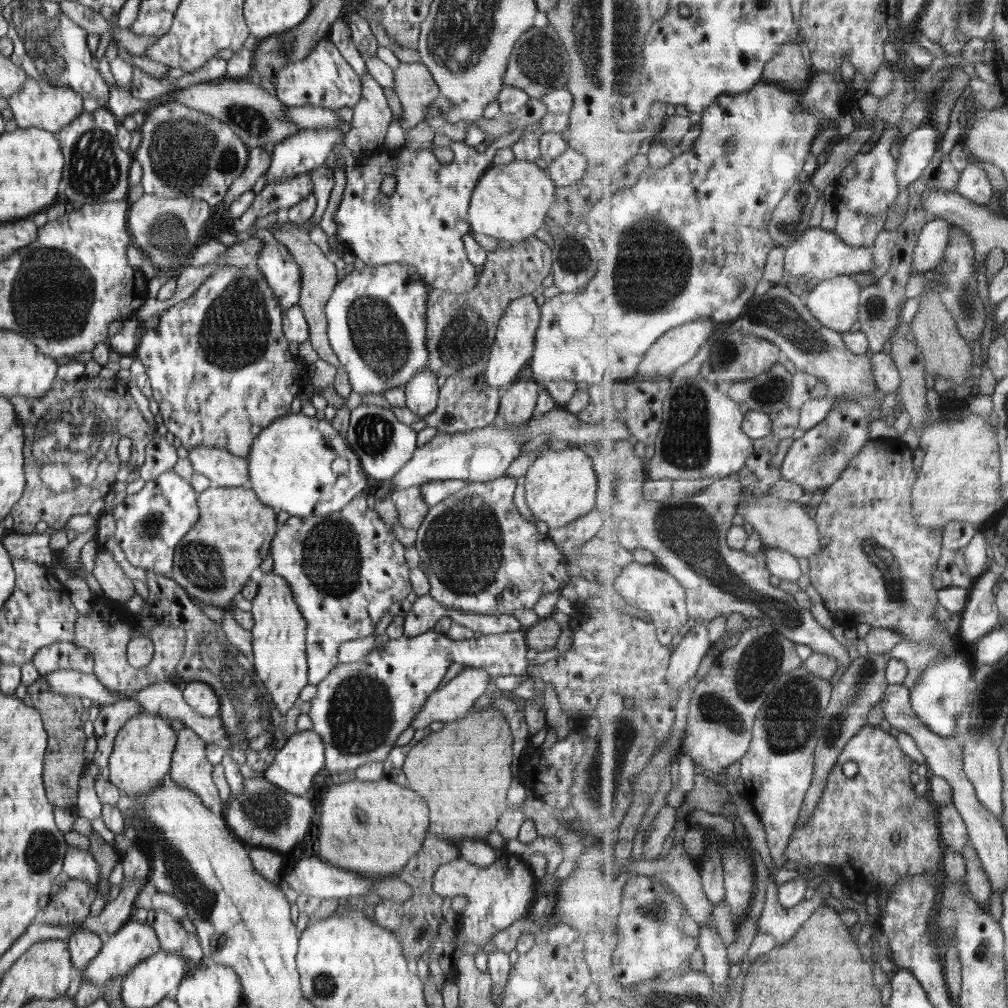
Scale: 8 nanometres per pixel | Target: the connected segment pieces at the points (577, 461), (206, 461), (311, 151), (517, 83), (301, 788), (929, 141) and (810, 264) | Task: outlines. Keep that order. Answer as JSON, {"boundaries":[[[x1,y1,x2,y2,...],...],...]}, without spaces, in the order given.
{"boundaries":[[[579,448,542,452,525,474,525,498,533,515,549,528,560,528,588,514,596,506,598,476,591,458]],[[194,446,188,451,188,458,195,472,208,477,214,487,242,487,250,481,248,459,226,449]],[[341,128,302,129,284,138,284,141,278,142,273,149,272,163,267,171,267,184,291,180,294,176,309,174,312,170,326,165,331,159,333,147,343,138]],[[551,25,543,28,532,27,514,44,502,81,504,85,520,88,528,96,539,99,550,89,565,88,570,68,570,58,555,28]],[[298,731,293,736,288,736,288,741,278,749,270,766,264,771,264,777,284,791,295,795,306,794,310,790,310,786,314,786,312,782,314,782,316,774,325,768,324,752,324,742,316,732]],[[934,124,917,129,908,136,899,162,899,176,904,189,921,180,931,168,941,150,943,136]],[[810,227,797,243,787,248,786,283,796,277,816,278,821,282,840,275,870,274,874,268,877,268,877,255,873,247,857,248,846,242,835,230,822,227]]]}

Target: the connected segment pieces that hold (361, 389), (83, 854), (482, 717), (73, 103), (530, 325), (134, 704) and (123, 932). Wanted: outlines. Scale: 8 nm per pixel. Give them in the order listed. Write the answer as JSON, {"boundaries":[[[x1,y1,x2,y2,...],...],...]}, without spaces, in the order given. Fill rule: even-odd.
{"boundaries":[[[386,264,373,267,365,266,362,272,354,270,352,273,347,274,344,279,336,283,325,308,328,318,327,336,332,350,338,357,340,370,348,375,349,382,352,386,352,392,361,395,369,395,371,393,379,395,384,394,392,388,404,386,416,372,426,370,426,364,428,364,428,360,430,360,430,353,428,353,428,347,426,347,426,308,429,291,430,288,420,279,420,273,416,271,416,267,405,264]],[[70,846,63,857,63,872,74,879,84,880,92,887,100,883,98,862,88,849]],[[494,706,471,710,416,744,406,756,403,772,406,786,418,792,430,808,428,832,447,842,462,838,485,841,497,828,500,815,510,808,508,792,513,775,509,723]],[[28,78,18,92,8,98,9,108,19,128,38,128,47,132,58,133,71,124,83,111,83,96,68,87,49,86]],[[532,295,516,298,506,305,500,317,496,342,492,345,488,364,482,370,483,380,490,387,498,387,498,389,504,391,514,380,517,380,520,368,529,362,532,353,534,353,534,341,536,329,540,324,540,317,540,306]],[[124,699,100,708,98,717,94,722,94,737,97,739,97,748,96,752,94,753,94,758,92,758,92,761,98,765,100,774,96,775,94,780,100,778,104,768,108,766,109,756,112,754,118,732,124,727,127,720,130,720,132,716,140,714,140,712,142,712,142,705,140,705,136,699]],[[134,918,128,920,118,931,103,937,100,952,90,960,90,964,86,968,82,969,80,986,84,985,86,981,92,981,96,987,100,987,100,992,103,992,104,986,108,985,112,976,126,976,126,973,132,970,139,962,146,960,159,950,158,935,156,935,156,931,152,926,146,922,140,923]]]}

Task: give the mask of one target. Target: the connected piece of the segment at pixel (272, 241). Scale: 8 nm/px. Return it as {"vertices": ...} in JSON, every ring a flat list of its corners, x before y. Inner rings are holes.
{"vertices":[[266,228,256,230,253,238,263,245,256,258,256,266,264,274,268,286,278,299,282,312,299,303,302,276,300,268,287,249]]}

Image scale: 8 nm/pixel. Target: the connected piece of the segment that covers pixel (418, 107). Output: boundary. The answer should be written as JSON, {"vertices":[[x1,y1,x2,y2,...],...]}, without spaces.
{"vertices":[[400,62,393,71,394,90,403,109,400,120,404,133,425,121,429,105,441,94,431,72,422,62]]}

